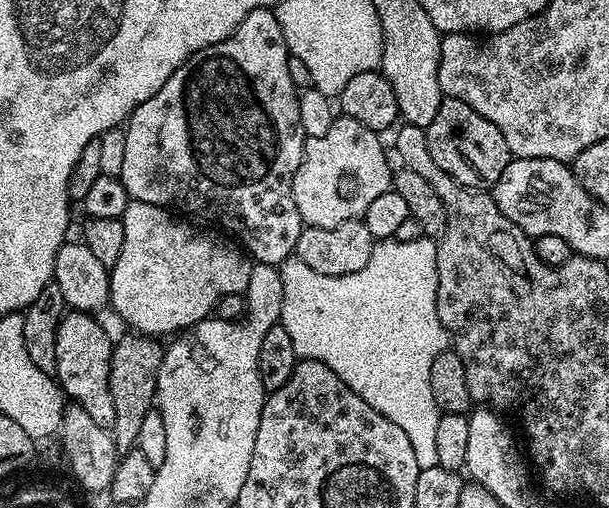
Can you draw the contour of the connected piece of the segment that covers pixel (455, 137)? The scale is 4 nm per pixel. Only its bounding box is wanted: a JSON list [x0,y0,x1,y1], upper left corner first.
[425,98,512,189]

